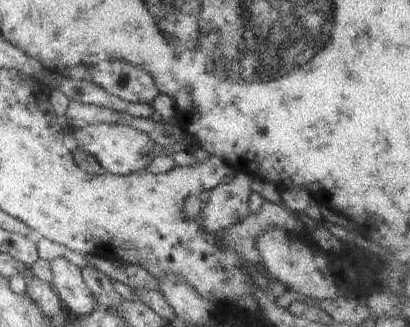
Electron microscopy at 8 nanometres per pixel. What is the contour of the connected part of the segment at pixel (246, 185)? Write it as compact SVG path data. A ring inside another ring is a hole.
M234 170L230 183L220 183L210 192L210 199L203 205L203 227L213 233L244 220L250 213L248 198L252 194L254 177Z

